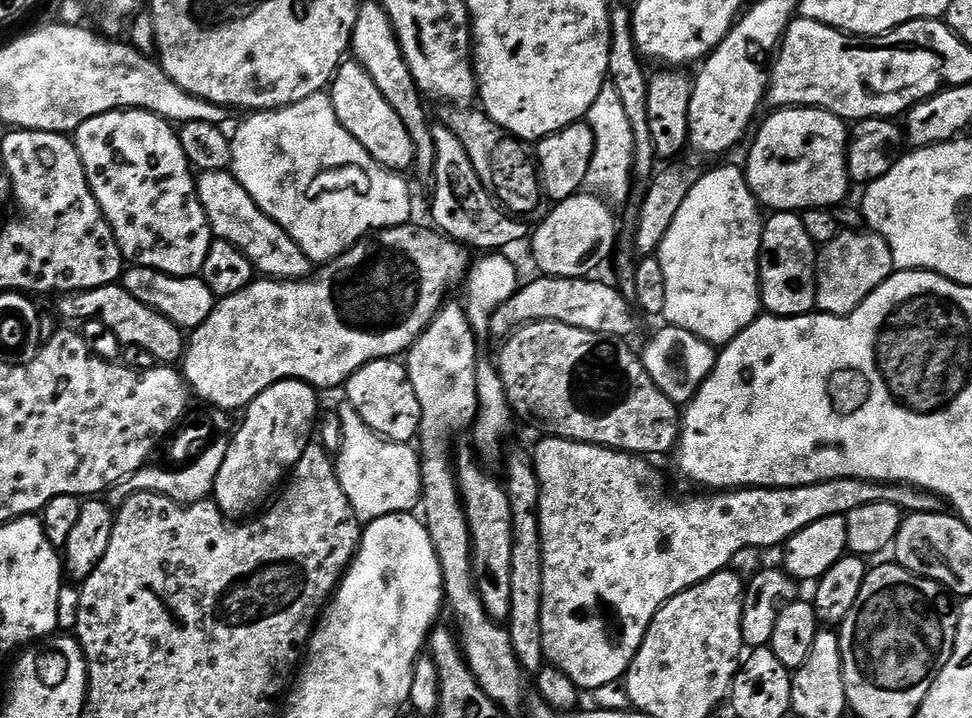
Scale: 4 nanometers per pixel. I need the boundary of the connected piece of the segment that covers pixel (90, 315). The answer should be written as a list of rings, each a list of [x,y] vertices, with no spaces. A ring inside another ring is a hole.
[[[119,283],[98,286],[85,292],[64,294],[59,300],[60,312],[66,319],[97,320],[102,327],[109,328],[122,343],[129,344],[132,348],[141,348],[161,365],[175,365],[184,355],[186,336],[182,329],[170,322],[170,318],[158,314],[158,310],[138,302],[138,298],[134,298],[134,294],[127,292]]]

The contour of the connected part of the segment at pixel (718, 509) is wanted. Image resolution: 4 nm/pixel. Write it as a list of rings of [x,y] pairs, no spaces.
[[[545,435],[544,440],[540,440],[536,444],[536,452],[531,453],[532,462],[536,466],[536,473],[538,474],[538,486],[540,487],[540,545],[542,546],[542,646],[544,647],[544,655],[547,663],[551,667],[562,670],[562,674],[566,674],[566,678],[574,681],[577,688],[581,690],[591,690],[598,686],[606,686],[607,684],[615,684],[623,681],[628,675],[628,668],[634,662],[634,658],[638,654],[638,650],[642,646],[642,642],[646,638],[646,630],[650,626],[650,622],[658,614],[658,610],[662,610],[662,606],[666,606],[666,602],[670,602],[670,598],[674,598],[678,594],[682,594],[682,590],[686,590],[690,586],[694,586],[698,582],[702,582],[706,578],[710,578],[714,574],[725,571],[731,565],[734,554],[738,554],[738,550],[743,548],[759,548],[767,550],[767,548],[779,549],[781,546],[787,544],[788,539],[794,534],[798,534],[798,530],[806,530],[806,526],[811,526],[813,522],[818,522],[821,518],[834,518],[835,516],[847,516],[850,510],[858,510],[861,506],[870,506],[870,502],[890,502],[890,506],[898,506],[901,512],[907,514],[910,512],[917,512],[918,514],[926,514],[927,512],[941,511],[942,501],[939,496],[935,496],[932,492],[927,492],[921,488],[915,488],[909,484],[879,484],[873,480],[859,480],[858,478],[838,478],[837,480],[827,480],[826,482],[818,482],[810,486],[798,486],[797,488],[737,488],[735,490],[716,490],[711,494],[700,494],[704,496],[688,496],[685,500],[675,500],[672,496],[667,496],[664,493],[664,480],[660,477],[660,472],[655,468],[655,463],[649,462],[645,457],[634,456],[630,452],[619,452],[613,448],[603,448],[597,444],[587,444],[586,442],[574,442],[567,440],[561,436]]]

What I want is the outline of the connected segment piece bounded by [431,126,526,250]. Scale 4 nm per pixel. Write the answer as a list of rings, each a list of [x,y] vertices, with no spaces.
[[[443,126],[433,127],[432,137],[436,151],[436,170],[434,173],[436,185],[432,188],[433,222],[431,221],[431,223],[448,239],[456,241],[461,246],[467,246],[469,249],[508,250],[506,248],[510,247],[511,244],[518,243],[523,236],[525,239],[526,228],[524,232],[523,226],[520,225],[523,223],[501,210],[482,186],[460,139]]]

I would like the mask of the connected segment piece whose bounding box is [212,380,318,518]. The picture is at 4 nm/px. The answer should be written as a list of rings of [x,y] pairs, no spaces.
[[[283,380],[262,390],[262,394],[258,394],[258,398],[254,398],[243,409],[244,421],[239,421],[228,440],[226,458],[222,458],[222,470],[218,470],[218,478],[212,487],[212,496],[225,516],[244,518],[255,513],[255,508],[271,494],[272,487],[280,479],[281,483],[296,467],[313,439],[316,396],[317,389],[306,382]]]

